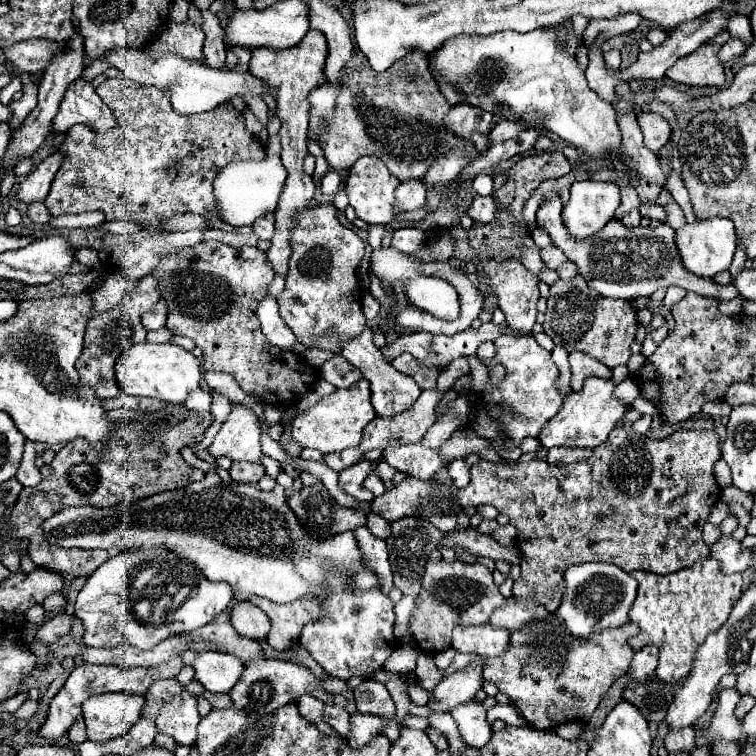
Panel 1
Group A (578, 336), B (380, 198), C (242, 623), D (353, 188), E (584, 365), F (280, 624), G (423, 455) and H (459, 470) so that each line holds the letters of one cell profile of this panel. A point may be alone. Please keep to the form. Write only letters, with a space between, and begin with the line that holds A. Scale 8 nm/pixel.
A
B D
C
E
F
G
H

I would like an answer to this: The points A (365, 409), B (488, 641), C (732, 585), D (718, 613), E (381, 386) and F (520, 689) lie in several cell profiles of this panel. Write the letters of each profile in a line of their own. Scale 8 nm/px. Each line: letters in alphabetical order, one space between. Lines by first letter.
A
B
C D
E
F

